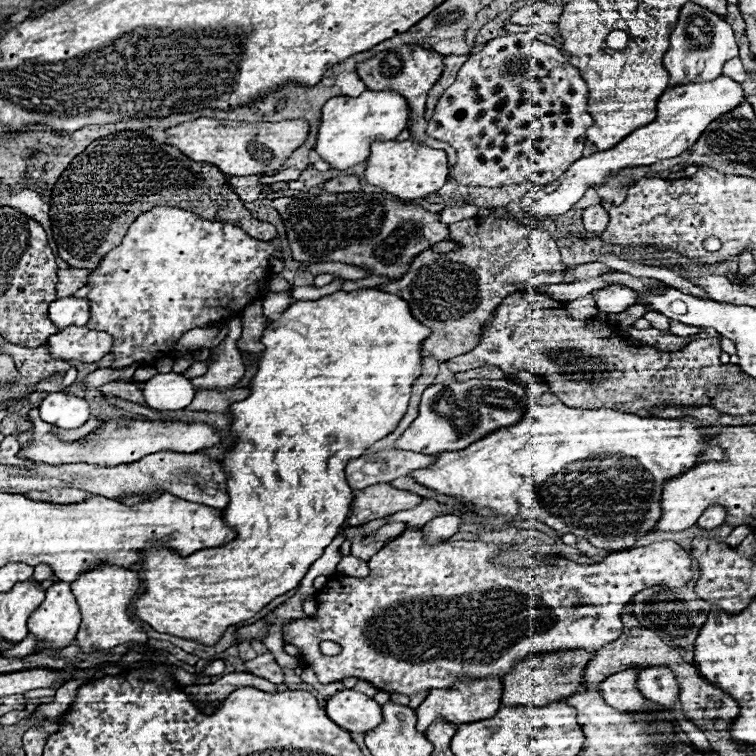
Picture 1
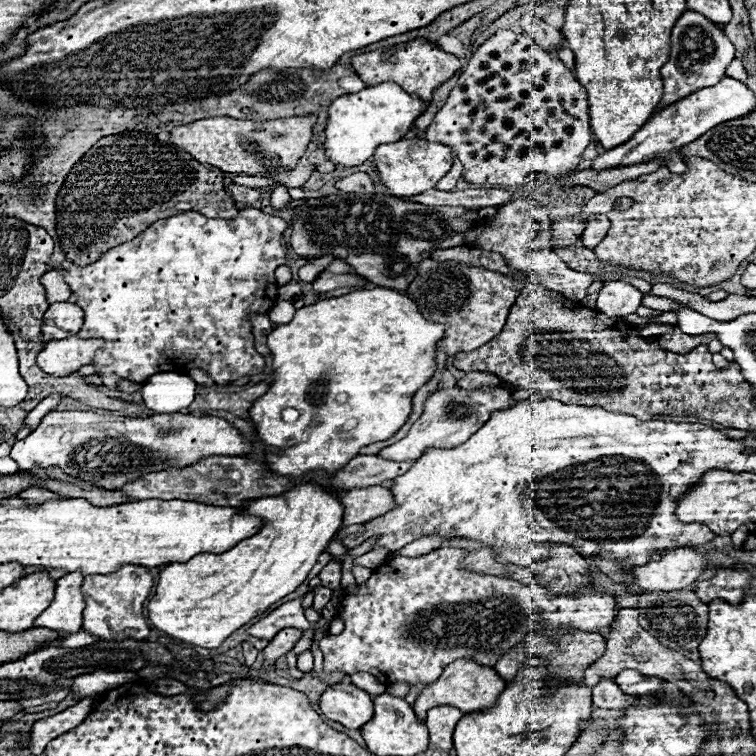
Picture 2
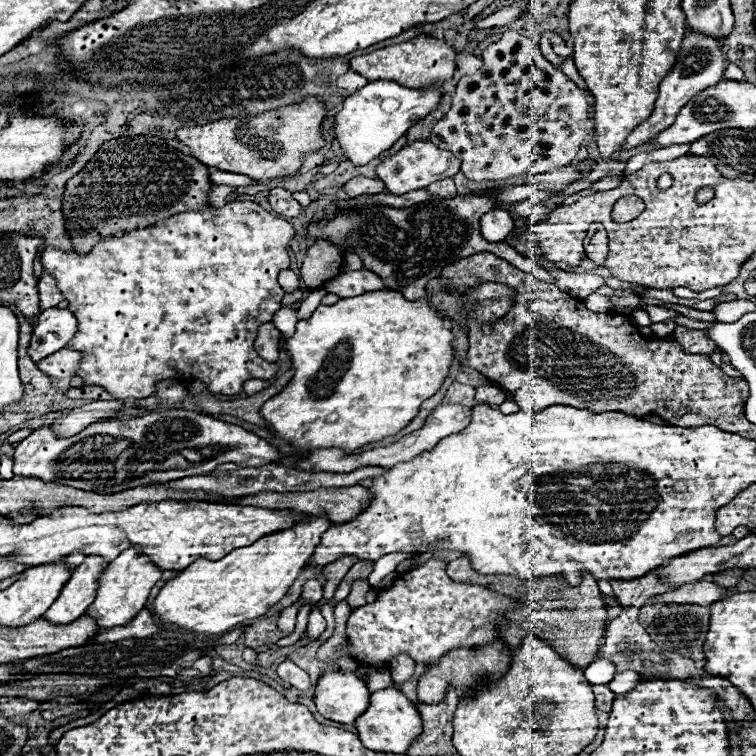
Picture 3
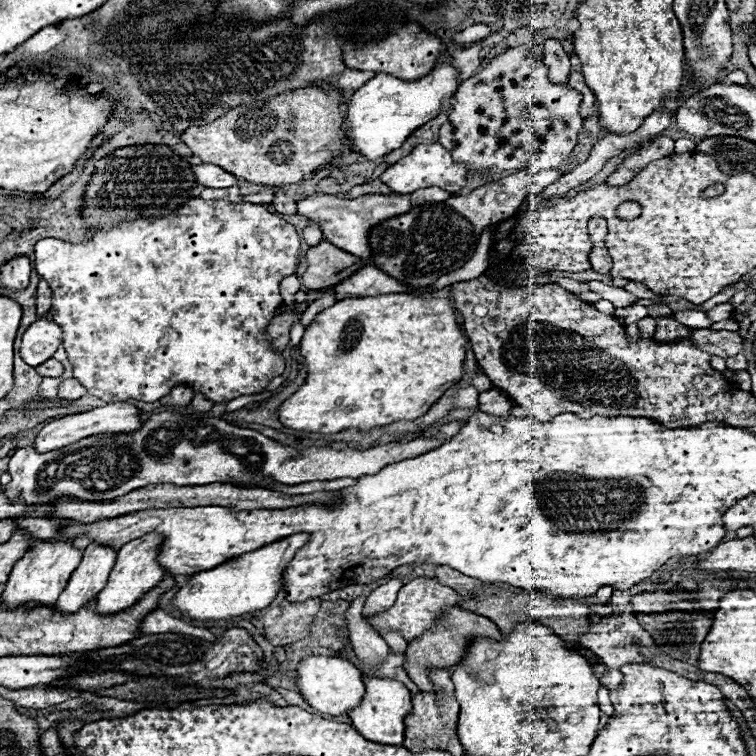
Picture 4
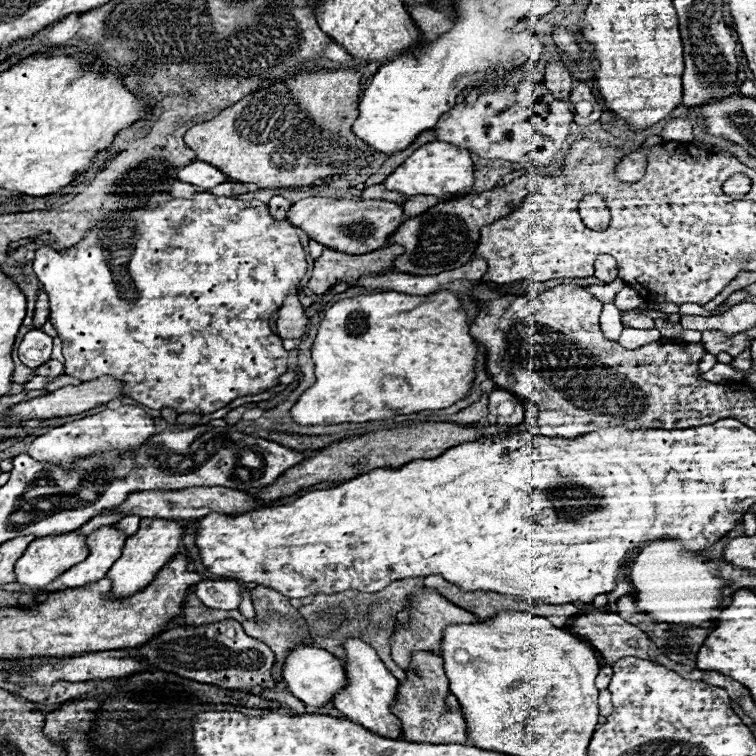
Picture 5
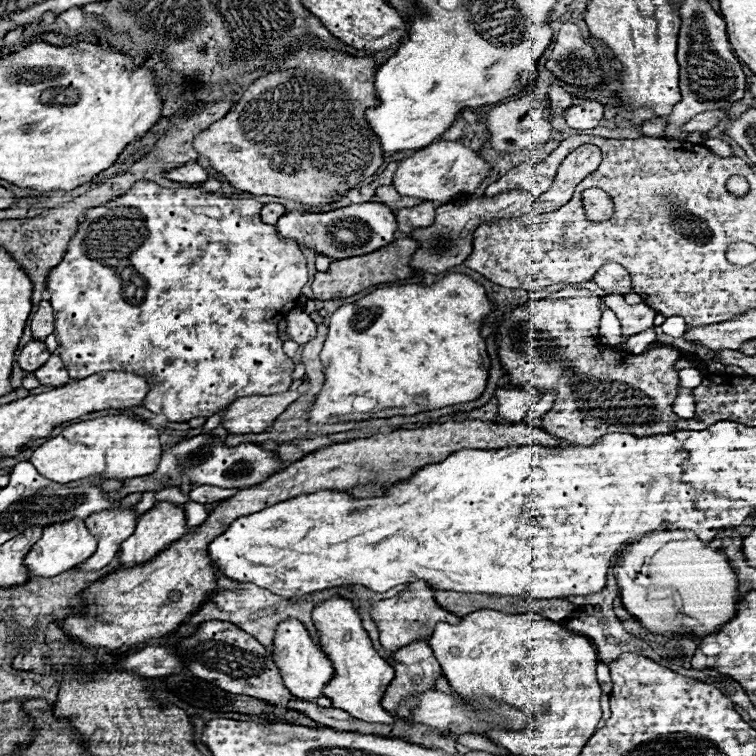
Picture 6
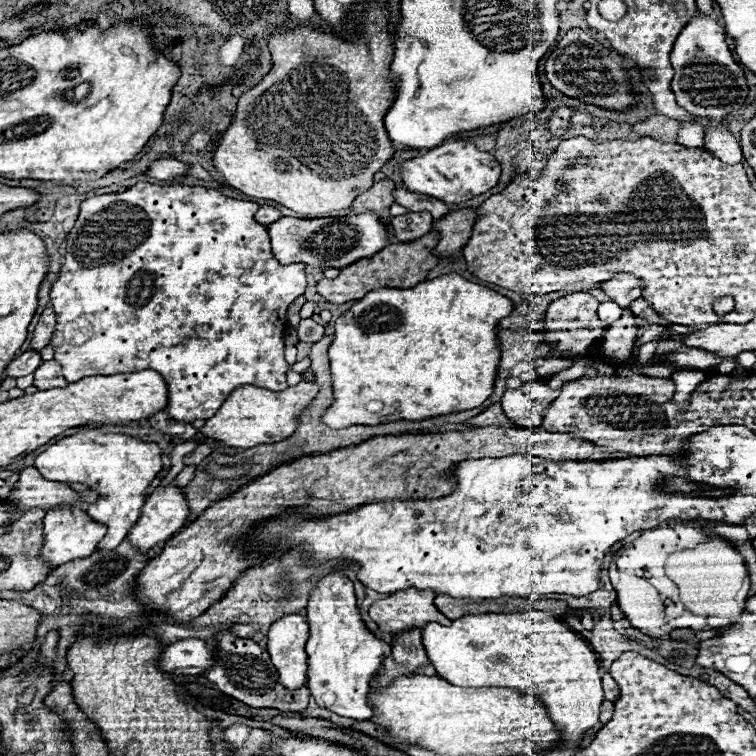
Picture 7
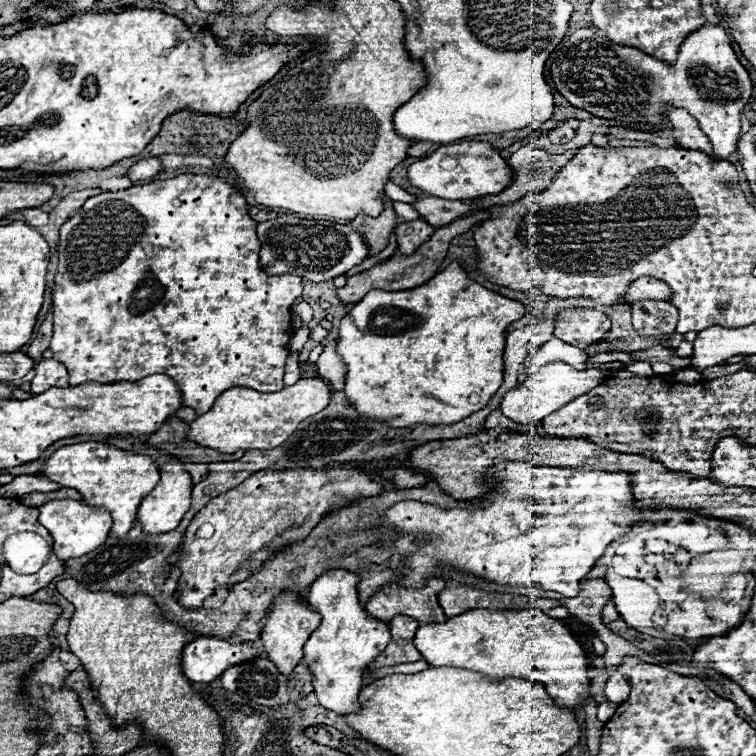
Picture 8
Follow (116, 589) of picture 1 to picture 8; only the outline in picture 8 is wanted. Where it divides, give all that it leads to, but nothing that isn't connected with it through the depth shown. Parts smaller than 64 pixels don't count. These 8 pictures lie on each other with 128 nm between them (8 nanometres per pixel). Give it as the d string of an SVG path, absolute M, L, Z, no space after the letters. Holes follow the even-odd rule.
M166 462L160 468L160 480L158 480L158 484L152 488L152 492L148 496L144 496L144 500L142 500L140 508L138 508L138 522L142 524L142 530L148 532L148 534L174 530L180 524L182 516L190 508L192 486L194 486L192 478L184 470L184 464L180 464L180 462Z

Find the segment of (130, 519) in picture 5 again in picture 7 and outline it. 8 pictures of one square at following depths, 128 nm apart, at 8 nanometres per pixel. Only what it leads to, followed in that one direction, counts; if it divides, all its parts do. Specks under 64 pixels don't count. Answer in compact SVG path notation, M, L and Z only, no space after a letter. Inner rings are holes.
M198 432L196 434L195 439L175 446L175 448L173 449L173 452L170 455L171 464L172 464L170 474L168 474L168 476L166 476L164 480L162 480L162 486L166 486L166 484L170 484L170 482L174 480L177 474L183 470L185 465L181 461L184 455L195 450L197 446L200 444L200 442L204 439L205 439L205 436L203 434L200 434L200 432Z

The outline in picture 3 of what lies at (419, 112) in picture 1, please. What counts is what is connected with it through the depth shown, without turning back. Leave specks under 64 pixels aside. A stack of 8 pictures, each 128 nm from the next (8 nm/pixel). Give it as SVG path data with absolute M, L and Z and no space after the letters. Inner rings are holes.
M422 34L408 42L386 46L382 50L374 50L368 56L358 56L350 60L350 68L366 76L368 80L394 80L408 88L426 88L430 84L446 82L452 78L454 68L456 68L454 58L456 58L456 52L444 40ZM452 178L440 180L440 182L432 184L432 186L428 186L426 190L428 190L432 196L436 196L436 198L454 198L454 196L456 196L456 186L454 186L454 180L452 180Z

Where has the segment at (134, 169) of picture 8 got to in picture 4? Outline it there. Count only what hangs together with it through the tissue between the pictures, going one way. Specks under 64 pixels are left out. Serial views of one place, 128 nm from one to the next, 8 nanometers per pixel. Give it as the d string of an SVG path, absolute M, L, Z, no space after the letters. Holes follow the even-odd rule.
M196 164L192 166L192 172L196 182L206 188L230 188L236 184L236 178L230 172L224 172L214 164Z

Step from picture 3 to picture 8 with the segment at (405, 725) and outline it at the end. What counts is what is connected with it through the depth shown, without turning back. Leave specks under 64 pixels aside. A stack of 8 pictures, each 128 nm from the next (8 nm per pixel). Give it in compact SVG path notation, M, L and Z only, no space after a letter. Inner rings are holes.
M344 568L328 570L318 576L310 588L308 602L322 614L320 626L304 644L304 660L314 674L314 692L320 704L338 714L358 710L358 692L364 668L380 654L390 642L388 624L366 614L358 598L360 576Z

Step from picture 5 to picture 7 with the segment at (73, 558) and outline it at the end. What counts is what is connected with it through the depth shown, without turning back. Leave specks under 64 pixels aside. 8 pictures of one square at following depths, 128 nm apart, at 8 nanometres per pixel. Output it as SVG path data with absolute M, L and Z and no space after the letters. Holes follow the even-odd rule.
M50 508L44 516L44 548L42 558L54 568L76 558L86 558L96 552L98 542L106 534L106 524L100 524L86 516L82 508Z

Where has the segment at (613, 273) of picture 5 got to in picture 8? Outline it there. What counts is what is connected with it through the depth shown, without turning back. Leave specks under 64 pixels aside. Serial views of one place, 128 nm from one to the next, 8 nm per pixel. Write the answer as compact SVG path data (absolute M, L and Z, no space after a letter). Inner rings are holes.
M648 276L632 282L628 286L628 294L626 294L626 300L630 304L636 300L664 300L664 302L668 302L670 298L672 298L672 290L664 282L660 282L656 278L648 278Z

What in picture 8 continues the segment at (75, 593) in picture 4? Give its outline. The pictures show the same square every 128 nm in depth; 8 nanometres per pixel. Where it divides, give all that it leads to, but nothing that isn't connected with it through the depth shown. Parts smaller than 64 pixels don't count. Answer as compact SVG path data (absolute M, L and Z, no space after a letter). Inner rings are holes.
M82 442L56 450L52 458L46 460L44 476L58 482L60 486L78 490L86 504L108 508L114 520L110 536L122 538L132 528L142 498L156 486L158 468L150 456L138 456L102 442Z

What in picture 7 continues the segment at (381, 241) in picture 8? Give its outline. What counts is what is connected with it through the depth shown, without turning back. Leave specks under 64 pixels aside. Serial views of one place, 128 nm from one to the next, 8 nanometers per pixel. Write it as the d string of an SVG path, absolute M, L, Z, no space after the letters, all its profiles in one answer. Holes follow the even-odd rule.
M382 180L382 182L376 182L372 190L360 194L353 203L350 212L352 214L359 214L365 210L372 210L374 214L380 216L380 220L386 224L388 232L392 234L392 226L390 226L390 206L394 204L394 182L392 180Z

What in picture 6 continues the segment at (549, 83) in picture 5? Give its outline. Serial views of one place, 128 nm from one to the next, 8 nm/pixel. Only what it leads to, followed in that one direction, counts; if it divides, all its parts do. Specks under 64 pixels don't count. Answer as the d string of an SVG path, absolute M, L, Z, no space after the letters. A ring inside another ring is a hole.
M550 86L548 102L550 102L552 116L560 116L560 114L564 114L572 106L572 96L566 94L560 86Z

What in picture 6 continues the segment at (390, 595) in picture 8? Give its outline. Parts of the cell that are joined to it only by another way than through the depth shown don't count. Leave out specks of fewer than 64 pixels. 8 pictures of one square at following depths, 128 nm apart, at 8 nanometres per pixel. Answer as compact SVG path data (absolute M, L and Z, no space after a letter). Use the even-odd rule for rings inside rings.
M412 582L406 586L406 590L398 592L394 598L380 600L372 604L370 616L376 622L380 630L380 644L384 646L386 652L396 652L398 648L414 642L414 640L426 640L428 634L434 632L434 626L438 622L460 622L458 616L442 610L436 600L434 600L434 590L428 588L426 582Z

